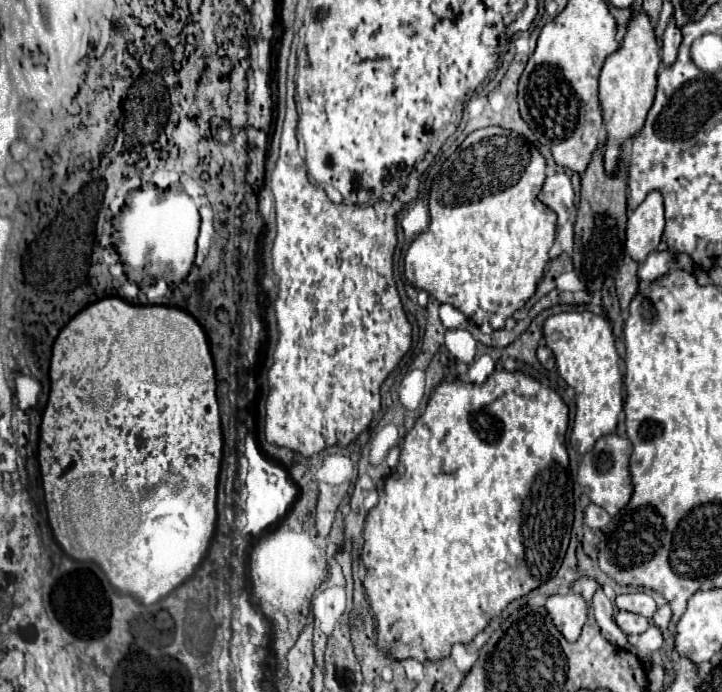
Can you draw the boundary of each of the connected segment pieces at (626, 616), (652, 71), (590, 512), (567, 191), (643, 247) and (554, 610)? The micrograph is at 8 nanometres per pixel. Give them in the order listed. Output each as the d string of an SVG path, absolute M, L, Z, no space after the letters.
M619 612L615 618L617 626L625 632L625 634L643 634L649 628L649 620L639 616L639 614L631 614L631 612Z
M639 10L633 14L633 20L627 26L621 48L613 52L601 70L599 78L599 98L603 108L603 120L607 130L607 146L605 146L605 170L613 174L617 170L617 162L623 154L623 144L633 138L645 122L645 116L653 104L655 82L659 70L659 44L653 34L653 26L649 16Z
M589 504L585 510L585 524L593 530L603 530L603 526L609 524L609 514L601 506Z
M565 172L549 174L537 198L553 212L557 212L557 228L561 228L569 220L571 208L575 204L575 192Z
M651 192L645 202L629 216L625 242L627 254L637 264L641 264L653 250L657 250L663 228L663 196L659 192Z
M567 592L563 594L555 594L547 598L547 614L551 618L551 622L557 626L557 630L569 640L575 642L581 634L583 624L587 622L587 604L583 602L583 598L579 598L579 594L571 594Z

